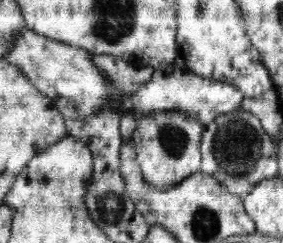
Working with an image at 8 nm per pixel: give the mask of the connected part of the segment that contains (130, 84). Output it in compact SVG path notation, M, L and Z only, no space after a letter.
M106 54L95 55L94 64L108 76L107 79L122 94L134 91L142 81L148 81L152 78L155 71L152 66L138 67L120 57Z

